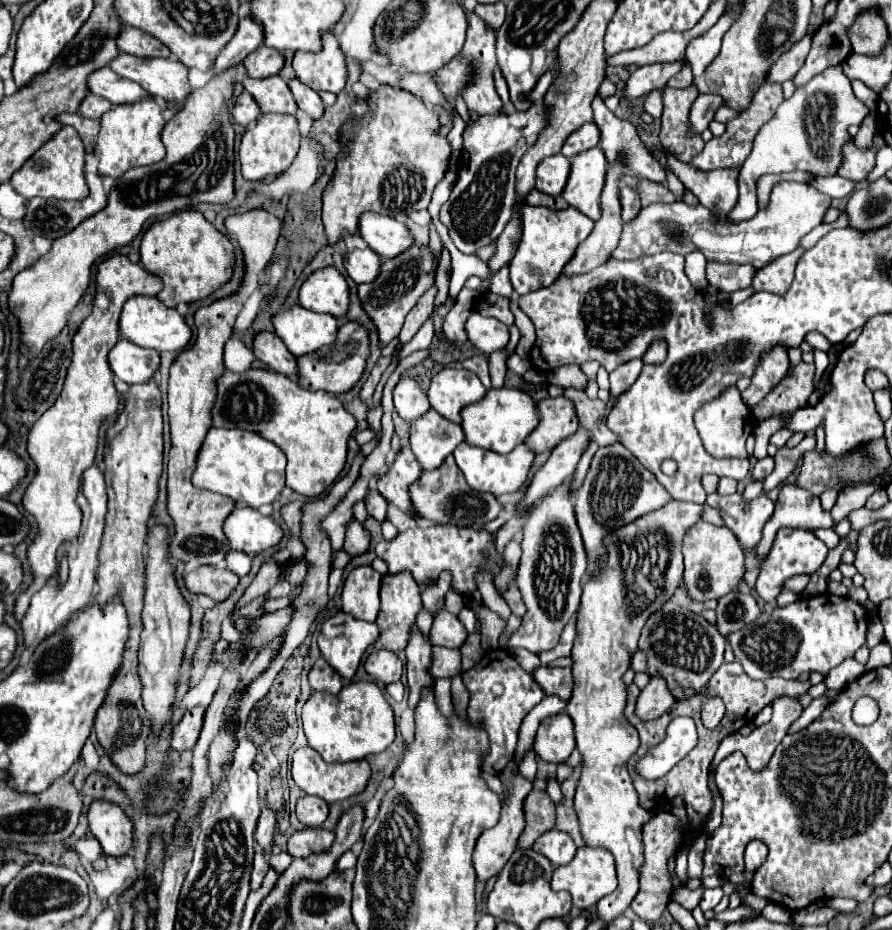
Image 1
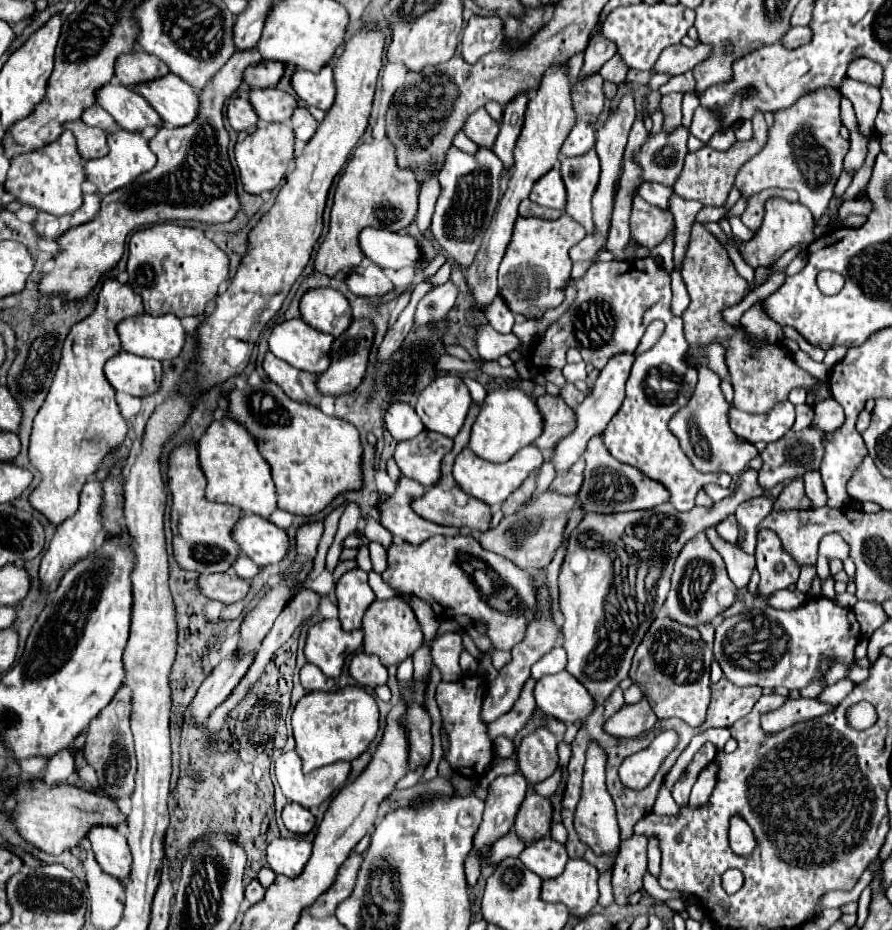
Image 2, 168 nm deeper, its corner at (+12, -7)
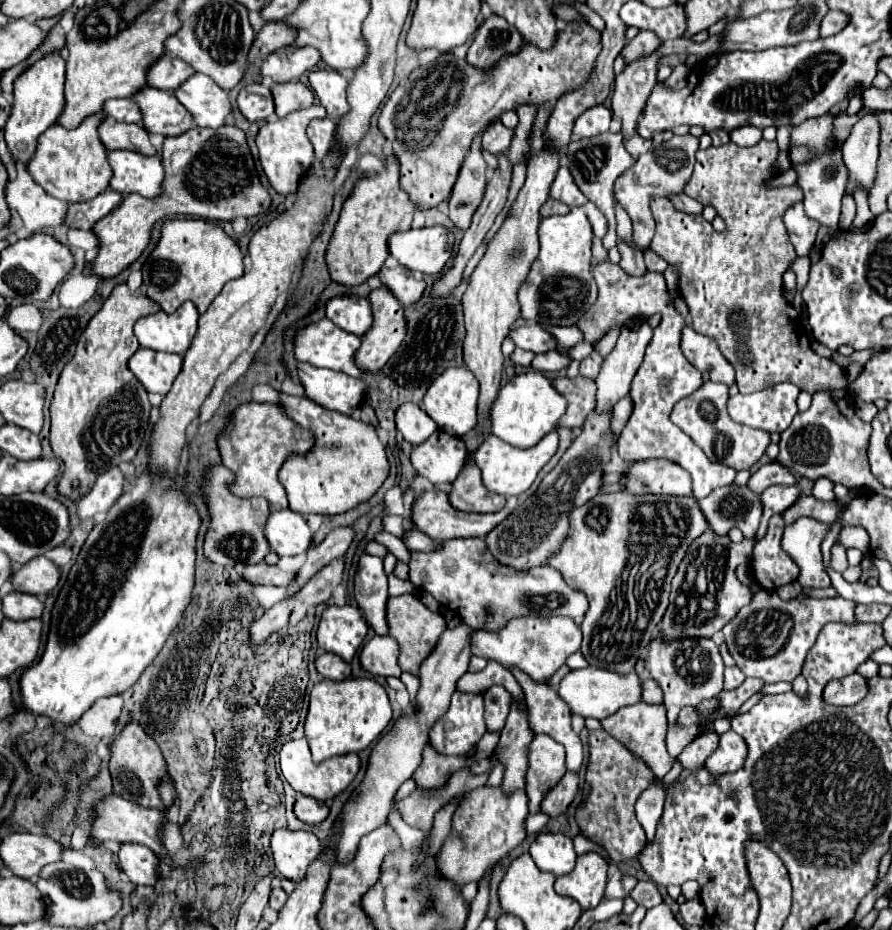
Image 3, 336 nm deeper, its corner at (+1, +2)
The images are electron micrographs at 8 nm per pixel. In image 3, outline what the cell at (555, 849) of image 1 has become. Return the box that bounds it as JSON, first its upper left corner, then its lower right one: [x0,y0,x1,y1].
[529,833,577,875]

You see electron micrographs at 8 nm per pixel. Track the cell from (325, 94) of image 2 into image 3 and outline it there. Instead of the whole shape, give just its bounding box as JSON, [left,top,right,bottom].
[309,69,349,119]

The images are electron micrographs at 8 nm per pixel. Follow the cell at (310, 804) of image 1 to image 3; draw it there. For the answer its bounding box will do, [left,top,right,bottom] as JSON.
[295,795,329,823]

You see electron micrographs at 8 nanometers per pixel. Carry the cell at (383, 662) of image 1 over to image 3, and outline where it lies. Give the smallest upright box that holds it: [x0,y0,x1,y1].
[361,635,401,677]

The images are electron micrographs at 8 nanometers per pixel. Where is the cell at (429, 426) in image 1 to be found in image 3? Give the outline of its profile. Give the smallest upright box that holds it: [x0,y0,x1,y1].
[411,431,467,483]

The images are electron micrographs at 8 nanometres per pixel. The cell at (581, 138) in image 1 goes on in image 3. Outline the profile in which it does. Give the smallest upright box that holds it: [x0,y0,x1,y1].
[573,105,611,137]

